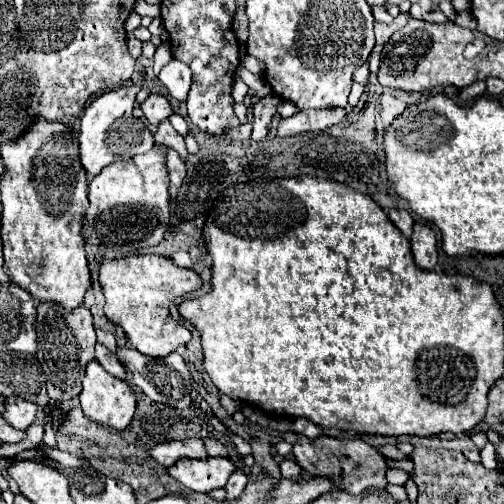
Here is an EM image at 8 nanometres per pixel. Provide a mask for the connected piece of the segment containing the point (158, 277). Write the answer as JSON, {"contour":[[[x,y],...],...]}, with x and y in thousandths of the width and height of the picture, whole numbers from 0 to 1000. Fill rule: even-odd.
{"contour":[[[254,508],[238,516],[210,516],[198,528],[198,563],[210,587],[210,631],[242,647],[274,698],[325,710],[353,687],[377,679],[377,655],[337,627],[337,607],[353,591],[401,567],[401,552],[385,536],[357,532],[325,508]]]}

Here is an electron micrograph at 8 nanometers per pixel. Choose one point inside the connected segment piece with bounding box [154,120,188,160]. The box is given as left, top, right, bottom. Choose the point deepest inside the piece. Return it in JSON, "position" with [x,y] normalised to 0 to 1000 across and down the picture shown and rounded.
{"position":[329,268]}

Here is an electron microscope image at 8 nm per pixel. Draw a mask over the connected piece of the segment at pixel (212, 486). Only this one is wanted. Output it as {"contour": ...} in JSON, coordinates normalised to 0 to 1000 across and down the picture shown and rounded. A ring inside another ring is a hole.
{"contour":[[[413,909],[413,913],[353,913],[349,925],[333,929],[337,944],[361,956],[385,976],[421,976],[444,968],[452,944],[468,933],[456,909]]]}

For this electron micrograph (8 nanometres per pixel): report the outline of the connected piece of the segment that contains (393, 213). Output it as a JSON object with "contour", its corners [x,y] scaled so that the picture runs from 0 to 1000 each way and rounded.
{"contour":[[[778,413],[778,417],[770,421],[770,433],[786,444],[786,452],[790,452],[806,472],[817,468],[817,444],[821,444],[821,437],[817,437],[817,429],[813,429],[810,417],[802,417],[802,413],[794,413],[794,417]]]}

